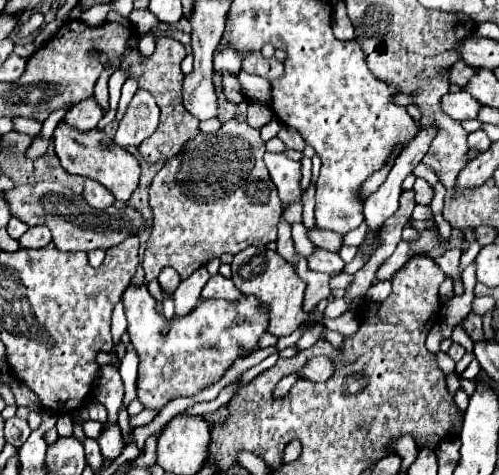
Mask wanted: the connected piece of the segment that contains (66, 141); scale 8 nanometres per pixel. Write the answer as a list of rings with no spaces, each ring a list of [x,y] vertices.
[[[59,122],[55,132],[53,132],[53,140],[55,140],[55,154],[59,156],[61,166],[69,172],[69,174],[77,174],[77,176],[87,176],[91,180],[101,182],[105,188],[113,190],[115,200],[127,202],[129,196],[133,194],[133,190],[139,184],[139,162],[133,154],[129,154],[125,148],[117,146],[103,130],[93,128],[89,132],[79,132],[77,128]]]

